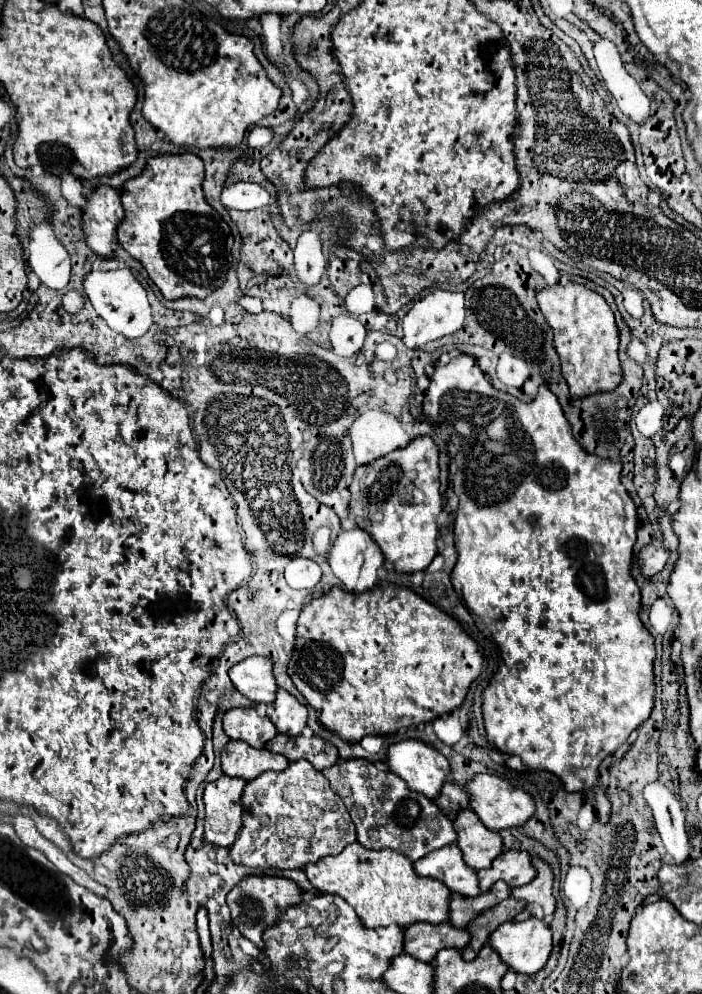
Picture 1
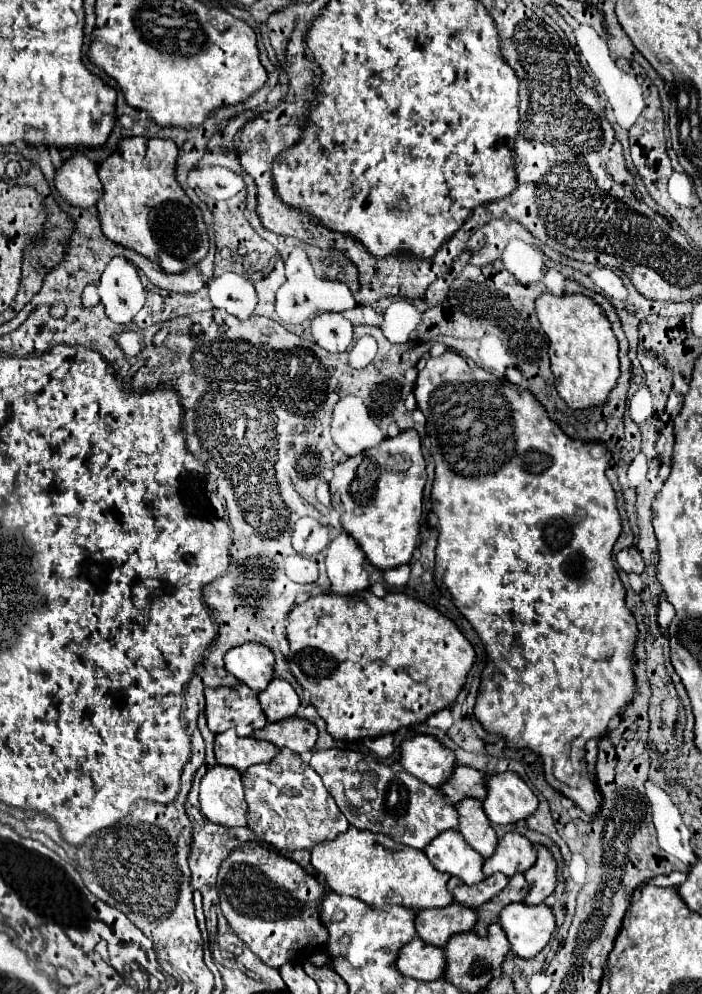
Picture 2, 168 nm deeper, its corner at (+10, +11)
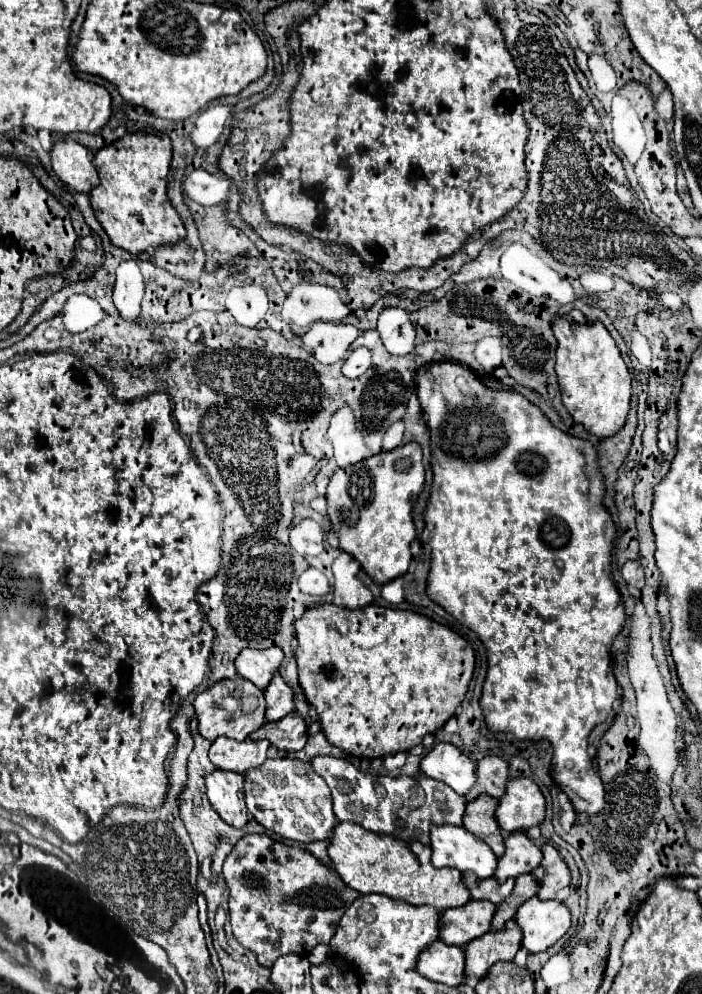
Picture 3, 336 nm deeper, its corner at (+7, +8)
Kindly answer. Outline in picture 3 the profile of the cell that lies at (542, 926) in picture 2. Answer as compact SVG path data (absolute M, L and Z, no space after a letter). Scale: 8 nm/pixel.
M534 896L518 908L516 922L522 930L522 948L528 954L538 954L566 934L570 912L558 900L538 900Z

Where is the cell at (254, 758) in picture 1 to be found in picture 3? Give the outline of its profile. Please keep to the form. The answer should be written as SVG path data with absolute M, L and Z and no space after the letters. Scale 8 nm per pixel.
M220 736L210 746L210 760L220 770L232 770L244 774L246 770L262 766L266 762L268 748L270 742L266 740L236 742L226 736Z

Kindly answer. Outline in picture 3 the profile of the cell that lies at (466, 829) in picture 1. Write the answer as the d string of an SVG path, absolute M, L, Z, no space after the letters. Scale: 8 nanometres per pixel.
M478 796L476 800L468 802L464 814L464 828L482 842L486 842L490 850L496 854L496 858L500 858L504 854L504 836L494 818L496 806L498 800L490 796Z

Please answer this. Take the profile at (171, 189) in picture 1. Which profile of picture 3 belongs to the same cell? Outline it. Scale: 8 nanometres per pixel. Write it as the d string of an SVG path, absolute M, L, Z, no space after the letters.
M158 132L128 134L94 154L92 162L98 170L100 186L90 192L90 204L96 220L102 224L114 246L124 248L130 254L142 254L150 248L174 246L186 238L184 222L166 194L170 160L170 138Z

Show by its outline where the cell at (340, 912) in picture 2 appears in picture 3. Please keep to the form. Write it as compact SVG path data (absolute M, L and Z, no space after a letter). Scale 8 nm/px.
M378 894L360 896L346 908L330 950L334 956L346 958L360 972L372 972L380 964L396 970L414 970L420 950L438 938L438 916L440 912L432 906L412 906Z

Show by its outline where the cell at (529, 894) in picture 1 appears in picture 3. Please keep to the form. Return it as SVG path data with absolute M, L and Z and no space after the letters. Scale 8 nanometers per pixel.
M550 844L542 846L542 854L544 860L540 864L544 876L540 880L540 890L538 890L538 898L540 900L552 900L556 898L558 890L566 888L570 884L570 872L566 868L566 862L562 860L562 856L558 854L558 850Z

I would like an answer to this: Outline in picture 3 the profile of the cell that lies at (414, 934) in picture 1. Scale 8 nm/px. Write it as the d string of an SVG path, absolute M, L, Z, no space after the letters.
M470 900L460 908L448 908L440 914L438 938L450 946L464 946L490 930L496 906L486 900Z

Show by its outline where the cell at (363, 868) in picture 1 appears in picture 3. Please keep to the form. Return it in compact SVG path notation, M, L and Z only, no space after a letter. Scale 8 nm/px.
M340 822L336 826L328 846L334 870L340 874L344 884L358 894L384 894L408 904L428 904L440 912L466 904L470 900L470 892L462 884L462 874L454 868L434 868L430 854L430 846L422 846L420 842L408 844L388 834L374 834L350 822Z

